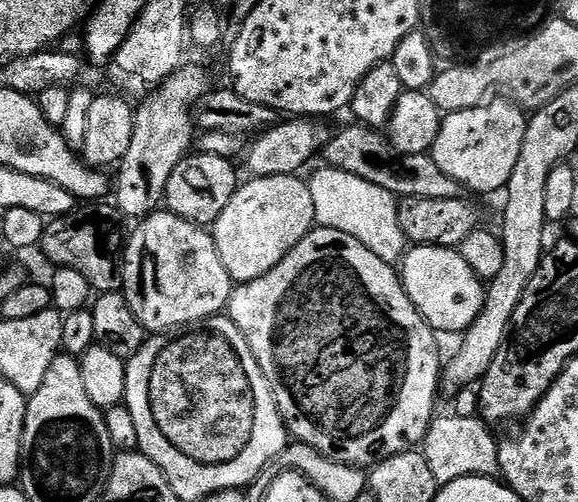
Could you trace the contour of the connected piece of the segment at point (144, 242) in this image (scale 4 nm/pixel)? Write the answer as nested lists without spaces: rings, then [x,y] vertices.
[[[153,211],[137,225],[140,226],[133,233],[131,230],[124,247],[122,292],[130,311],[134,311],[134,315],[149,334],[192,325],[196,321],[204,321],[227,310],[234,282],[226,267],[222,267],[216,240],[207,228],[190,223],[167,211]]]

